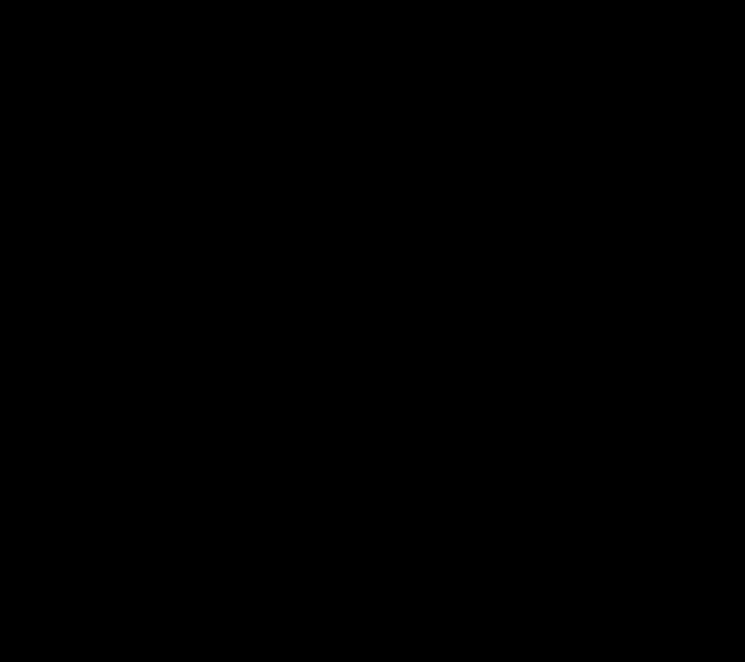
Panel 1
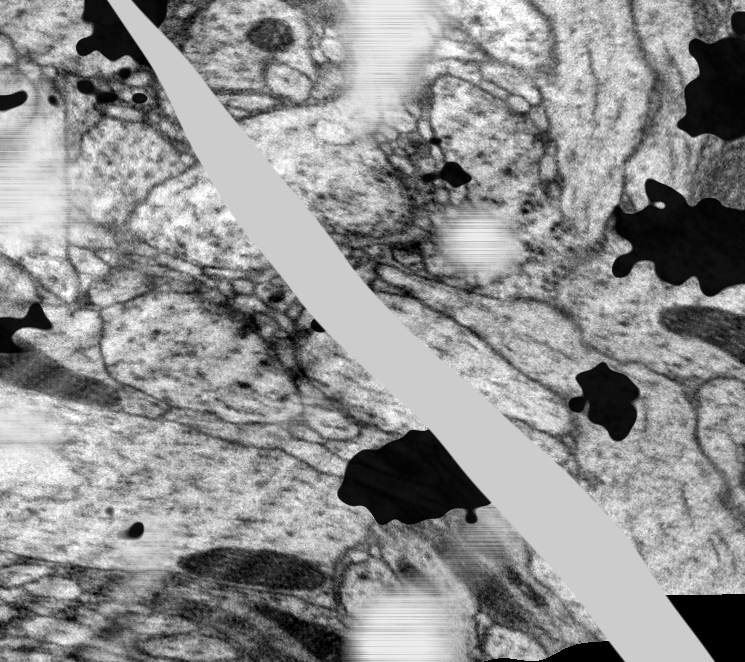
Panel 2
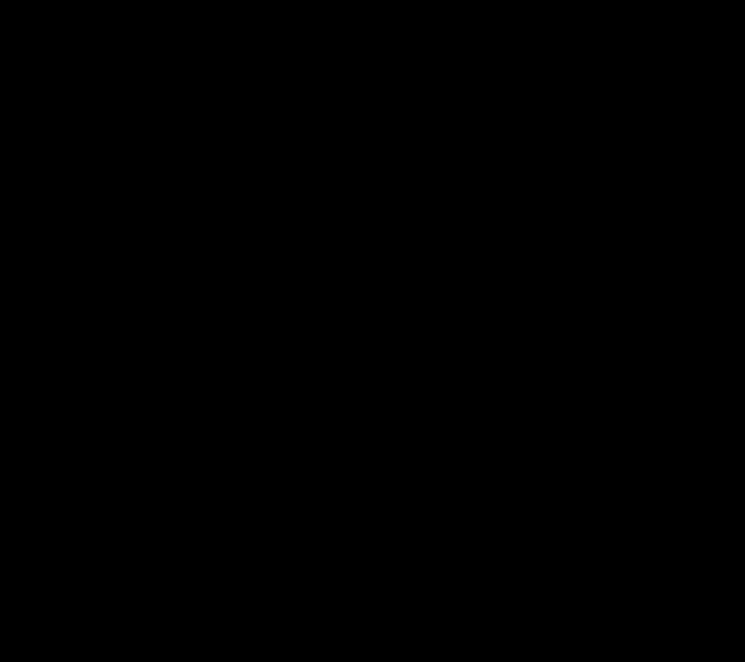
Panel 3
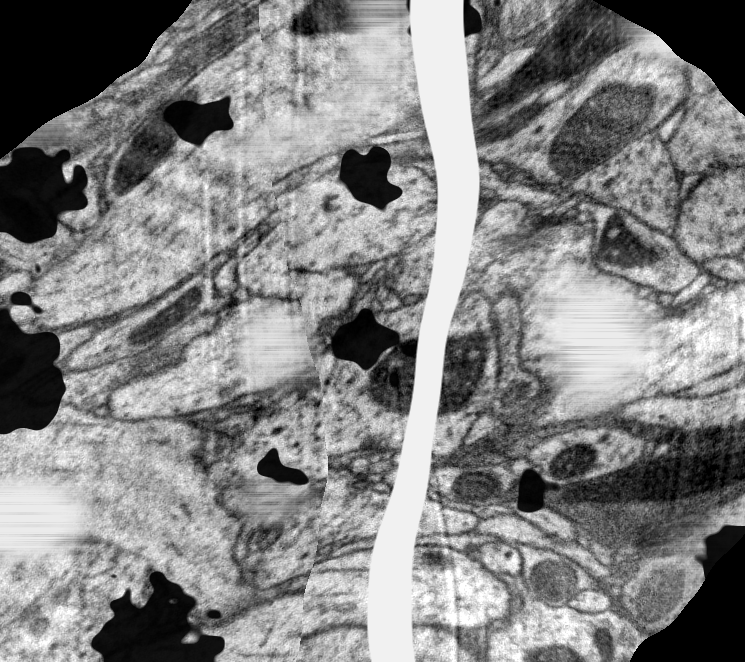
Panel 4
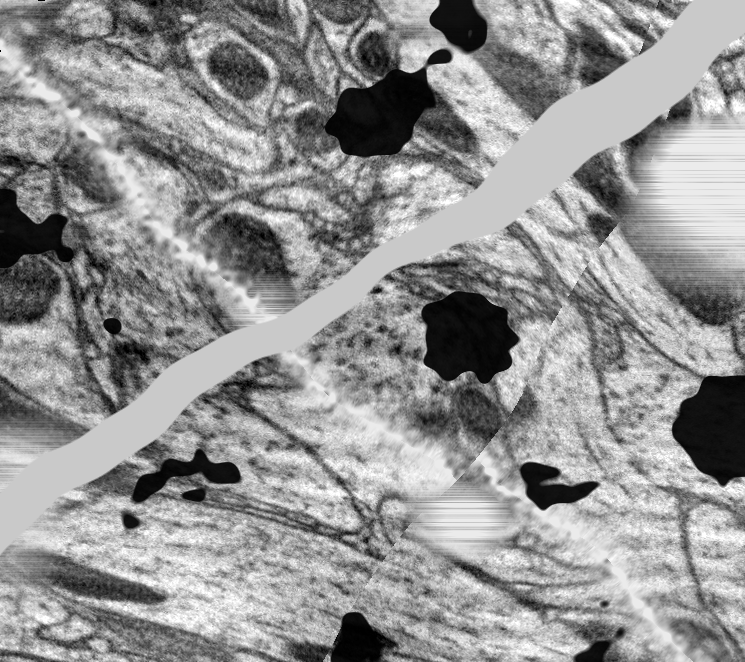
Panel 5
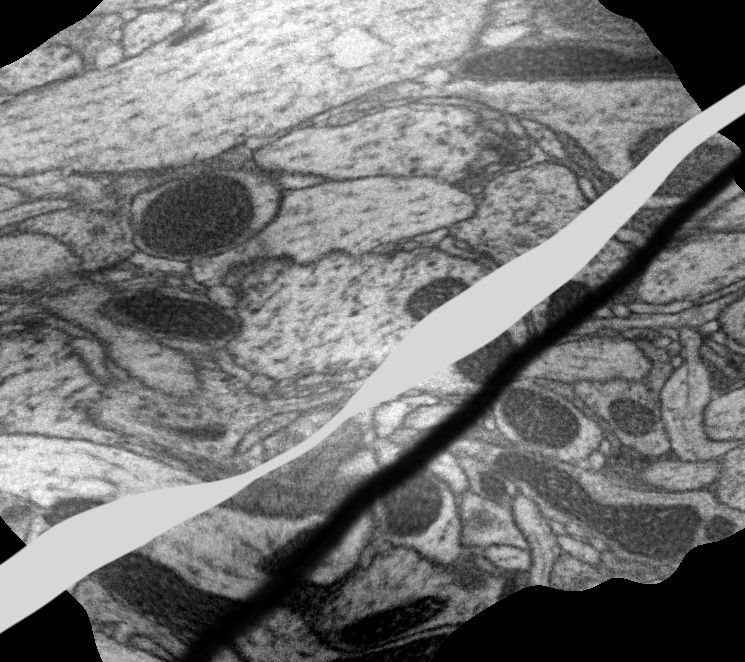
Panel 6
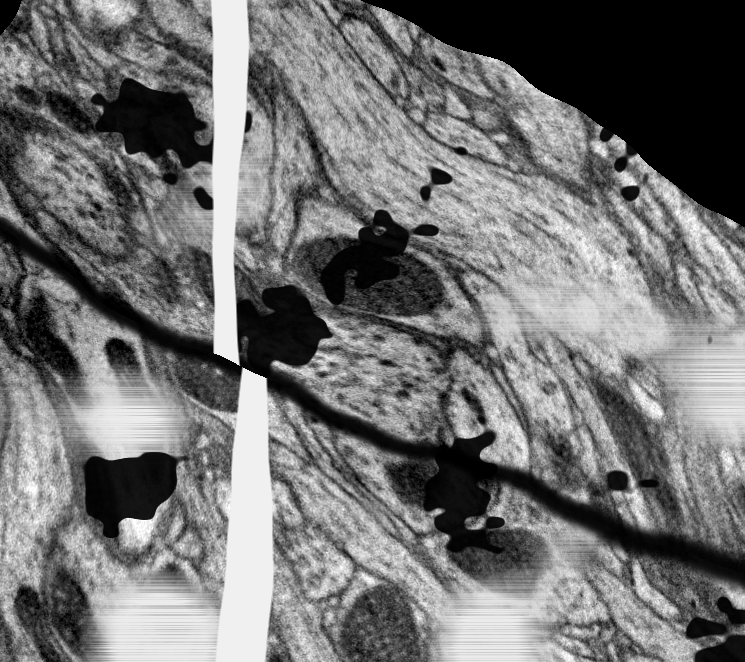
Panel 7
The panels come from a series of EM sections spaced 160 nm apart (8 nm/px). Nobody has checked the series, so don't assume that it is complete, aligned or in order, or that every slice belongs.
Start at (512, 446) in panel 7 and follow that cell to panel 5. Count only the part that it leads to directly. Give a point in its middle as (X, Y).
(377, 460)

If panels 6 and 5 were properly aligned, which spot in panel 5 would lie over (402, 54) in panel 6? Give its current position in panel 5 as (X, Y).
(205, 530)

